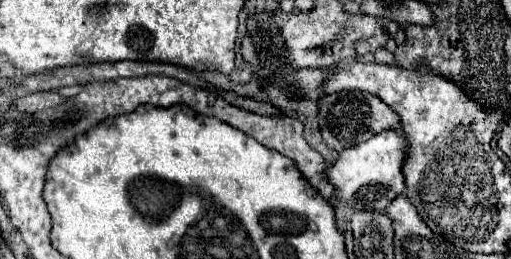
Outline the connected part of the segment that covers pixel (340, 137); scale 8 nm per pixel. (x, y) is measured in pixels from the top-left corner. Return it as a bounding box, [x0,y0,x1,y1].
[319,90,401,152]

